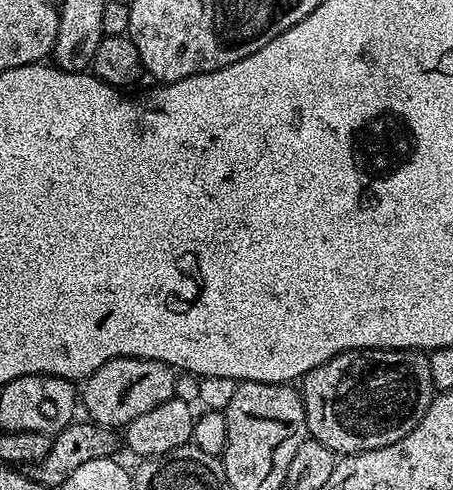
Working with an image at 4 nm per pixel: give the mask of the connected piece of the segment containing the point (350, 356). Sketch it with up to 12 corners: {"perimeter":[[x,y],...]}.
{"perimeter":[[345,351],[302,376],[309,438],[345,457],[408,437],[421,351]]}

